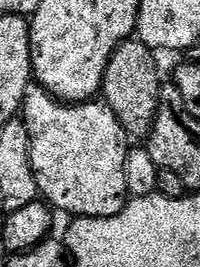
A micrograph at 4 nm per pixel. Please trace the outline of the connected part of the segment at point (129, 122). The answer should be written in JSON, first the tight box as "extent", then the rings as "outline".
{"extent":[103,39,164,139],"outline":[[[129,39],[116,49],[104,76],[103,98],[117,115],[125,133],[134,139],[144,139],[151,134],[156,123],[157,111],[160,110],[164,79],[160,77],[156,57],[155,50],[148,45],[142,44],[138,39]]]}

